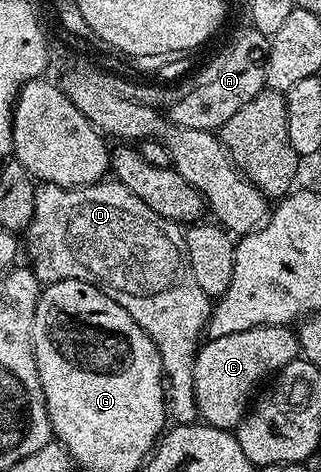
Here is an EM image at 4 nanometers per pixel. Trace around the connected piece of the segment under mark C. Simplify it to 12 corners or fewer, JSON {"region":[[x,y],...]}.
{"region":[[284,324],[206,339],[196,415],[236,429],[258,389],[298,356]]}

